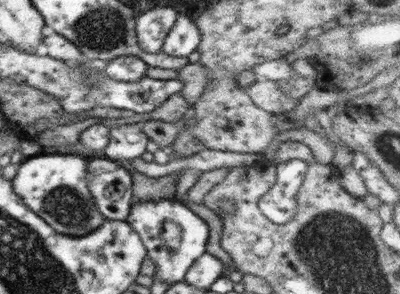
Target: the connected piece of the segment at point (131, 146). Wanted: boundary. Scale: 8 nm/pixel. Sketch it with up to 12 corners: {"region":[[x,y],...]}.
{"region":[[140,123],[110,130],[102,157],[127,165],[147,152]]}

